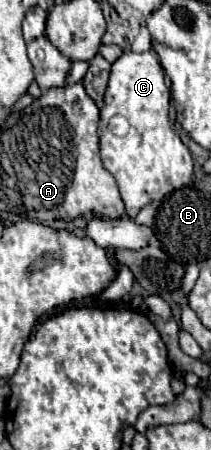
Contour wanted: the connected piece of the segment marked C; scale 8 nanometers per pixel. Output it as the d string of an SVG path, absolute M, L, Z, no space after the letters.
M125 50L113 64L109 84L103 96L101 106L101 122L99 122L99 148L103 166L115 176L121 198L125 202L125 210L129 218L135 218L141 208L145 208L153 200L161 200L171 192L189 184L193 176L193 160L187 146L175 134L173 124L169 122L169 88L165 86L163 68L151 52L131 52Z

